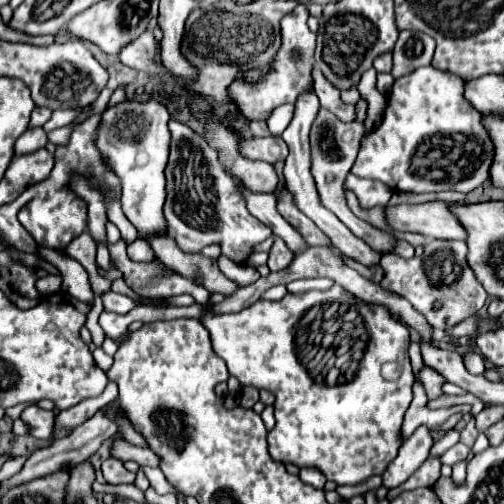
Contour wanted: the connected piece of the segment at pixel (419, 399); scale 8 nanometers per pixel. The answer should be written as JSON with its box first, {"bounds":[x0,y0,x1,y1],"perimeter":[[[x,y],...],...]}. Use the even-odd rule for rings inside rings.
{"bounds":[402,382,471,440],"perimeter":[[[416,382],[416,384],[414,384],[414,400],[410,402],[410,408],[406,410],[406,416],[404,416],[402,438],[406,440],[408,436],[412,436],[412,432],[414,432],[418,426],[434,428],[436,424],[442,424],[444,420],[447,420],[456,413],[469,413],[471,408],[471,405],[463,404],[448,408],[430,409],[428,408],[426,392],[422,392],[422,386]]]}

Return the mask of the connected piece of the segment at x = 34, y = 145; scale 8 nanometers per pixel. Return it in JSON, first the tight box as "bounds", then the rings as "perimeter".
{"bounds":[14,128,48,156],"perimeter":[[[28,128],[28,130],[18,138],[14,152],[16,152],[16,156],[28,154],[28,152],[36,152],[38,148],[44,148],[46,142],[48,142],[48,138],[46,138],[44,128]]]}

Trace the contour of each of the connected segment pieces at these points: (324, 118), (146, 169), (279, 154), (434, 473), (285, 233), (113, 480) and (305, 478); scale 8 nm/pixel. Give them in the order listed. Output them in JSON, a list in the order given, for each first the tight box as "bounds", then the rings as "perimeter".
[{"bounds":[310,108,394,254],"perimeter":[[[320,108],[318,116],[314,118],[314,124],[310,128],[310,152],[312,152],[312,176],[316,180],[316,188],[320,194],[322,204],[332,210],[338,220],[350,230],[354,232],[358,238],[366,240],[374,250],[386,254],[390,252],[392,244],[394,244],[394,236],[388,232],[382,232],[374,226],[370,226],[368,222],[360,220],[358,216],[354,216],[346,204],[346,196],[344,196],[344,180],[350,174],[350,168],[356,160],[356,154],[360,150],[360,140],[364,134],[364,124],[360,122],[342,122],[336,114],[332,114],[328,108]]]},{"bounds":[98,96,170,238],"perimeter":[[[154,96],[144,104],[128,100],[126,104],[118,104],[118,108],[106,110],[100,124],[98,148],[122,180],[122,210],[126,218],[138,228],[140,238],[150,238],[152,234],[168,228],[162,214],[166,200],[164,168],[170,146],[168,120],[170,114],[166,102]]]},{"bounds":[240,136,286,164],"perimeter":[[[280,136],[268,138],[244,138],[240,144],[240,152],[254,160],[264,160],[270,164],[286,160],[286,142]]]},{"bounds":[388,460,440,500],"perimeter":[[[426,460],[422,464],[422,468],[418,468],[418,472],[414,472],[414,476],[410,476],[410,480],[406,480],[406,484],[400,484],[398,488],[388,492],[388,500],[394,500],[398,494],[406,492],[406,490],[414,490],[414,488],[422,488],[422,486],[432,486],[436,480],[440,478],[440,460]]]},{"bounds":[242,188,308,254],"perimeter":[[[242,188],[242,192],[246,196],[250,214],[256,216],[262,224],[266,224],[276,236],[280,236],[294,254],[300,254],[308,248],[306,240],[300,236],[300,232],[296,232],[296,228],[280,216],[280,212],[276,208],[276,196],[254,196],[252,192],[246,192],[246,188]]]},{"bounds":[102,458,136,484],"perimeter":[[[108,458],[102,462],[102,474],[104,474],[108,484],[122,484],[122,482],[132,484],[136,478],[136,474],[128,472],[124,464],[120,460],[114,460],[114,458]]]},{"bounds":[300,468,326,488],"perimeter":[[[302,468],[300,470],[300,480],[304,484],[314,486],[314,488],[324,488],[324,484],[326,484],[326,478],[318,470],[312,470],[312,468]]]}]

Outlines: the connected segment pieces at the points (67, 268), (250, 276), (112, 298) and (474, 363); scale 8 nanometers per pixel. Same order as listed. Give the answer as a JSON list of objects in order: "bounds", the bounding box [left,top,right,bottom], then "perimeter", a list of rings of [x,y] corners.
[{"bounds":[40,248,94,302],"perimeter":[[[40,248],[40,254],[46,258],[46,262],[50,262],[52,266],[58,268],[58,272],[62,276],[62,290],[66,290],[68,294],[72,294],[74,298],[84,300],[84,302],[90,302],[94,298],[90,284],[88,284],[88,274],[78,260],[74,260],[70,256],[62,256],[48,248]]]},{"bounds":[218,256,260,286],"perimeter":[[[220,256],[220,258],[218,258],[218,266],[220,266],[220,270],[222,270],[230,280],[238,282],[238,286],[252,284],[252,282],[256,282],[256,280],[260,278],[260,274],[258,274],[256,268],[230,262],[226,256]]]},{"bounds":[102,290,134,314],"perimeter":[[[112,290],[104,292],[102,294],[102,304],[104,304],[104,310],[106,312],[114,312],[117,314],[126,314],[134,308],[134,300],[124,296],[124,294],[116,294]]]},{"bounds":[464,342,484,374],"perimeter":[[[470,342],[464,352],[464,366],[470,374],[484,374],[484,358],[474,350],[474,344]]]}]

